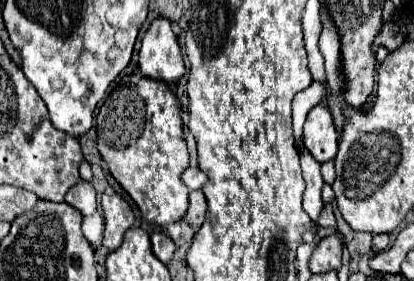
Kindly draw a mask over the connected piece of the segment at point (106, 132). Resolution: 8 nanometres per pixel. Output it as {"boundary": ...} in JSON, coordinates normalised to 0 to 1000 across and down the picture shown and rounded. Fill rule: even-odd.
{"boundary":[[[302,267],[278,295],[258,352],[249,359],[234,409],[234,516],[239,544],[254,566],[268,623],[283,651],[316,694],[316,708],[341,744],[345,772],[384,808],[403,808],[418,786],[437,786],[457,737],[457,680],[437,651],[437,616],[457,587],[457,544],[442,495],[442,431],[432,352],[413,331],[403,295],[355,281],[345,267]]]}

